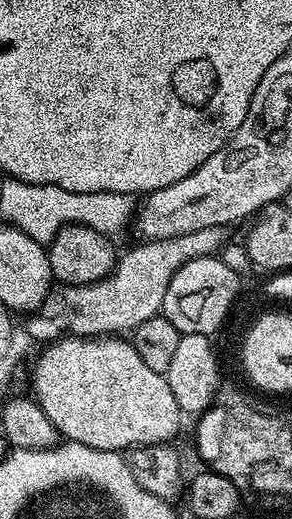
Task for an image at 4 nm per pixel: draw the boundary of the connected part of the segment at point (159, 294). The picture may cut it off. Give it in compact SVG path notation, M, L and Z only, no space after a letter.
M227 226L204 227L200 231L192 231L188 235L180 235L172 239L162 239L160 241L145 240L142 245L135 249L130 249L126 254L117 258L114 272L109 273L104 279L93 281L90 285L62 285L57 291L51 292L47 296L41 309L37 310L29 318L30 333L41 343L57 341L59 337L101 337L103 335L126 335L144 319L152 319L159 316L164 303L164 295L168 291L168 283L172 283L172 275L180 271L184 263L192 259L201 257L215 256L221 249L228 244Z

